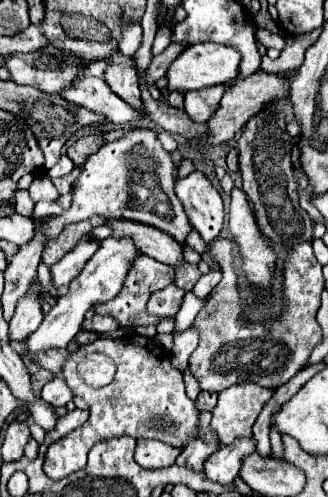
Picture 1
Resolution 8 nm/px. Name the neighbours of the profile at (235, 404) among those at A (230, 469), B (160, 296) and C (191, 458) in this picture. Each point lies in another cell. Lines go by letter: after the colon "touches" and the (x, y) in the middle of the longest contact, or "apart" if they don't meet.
A: touches (236, 438)
B: apart
C: touches (214, 430)

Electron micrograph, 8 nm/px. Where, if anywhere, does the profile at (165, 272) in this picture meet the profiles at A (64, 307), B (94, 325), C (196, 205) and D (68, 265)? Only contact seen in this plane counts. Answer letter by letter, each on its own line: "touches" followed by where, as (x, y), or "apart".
A: touches (103, 302)
B: touches (111, 317)
C: apart
D: apart

